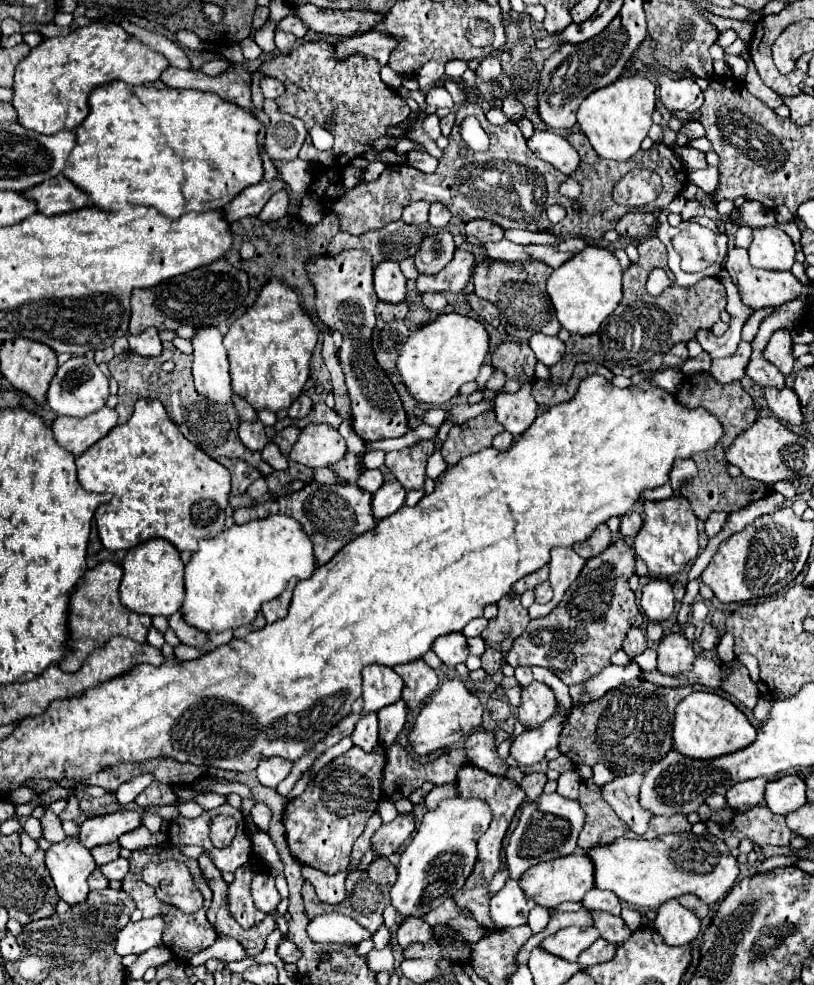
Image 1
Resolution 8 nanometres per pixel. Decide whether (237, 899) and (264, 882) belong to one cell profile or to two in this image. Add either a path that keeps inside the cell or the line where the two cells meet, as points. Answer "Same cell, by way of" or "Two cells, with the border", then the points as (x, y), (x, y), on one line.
Two cells, with the border (267, 914), (260, 911), (254, 903), (251, 896), (251, 884), (256, 873), (270, 871)

